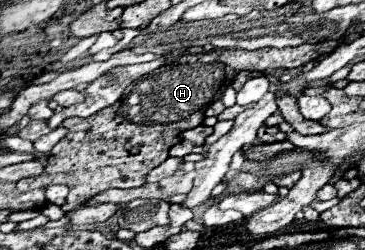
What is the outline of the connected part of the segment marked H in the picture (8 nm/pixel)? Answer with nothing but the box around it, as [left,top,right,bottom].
[16,38,344,211]

